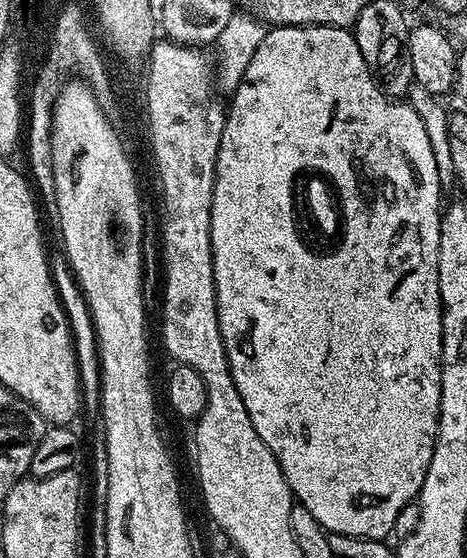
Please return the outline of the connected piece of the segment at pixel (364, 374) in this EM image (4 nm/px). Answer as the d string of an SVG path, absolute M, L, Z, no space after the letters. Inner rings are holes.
M305 24L303 26L272 26L264 33L262 46L254 50L250 58L250 64L246 66L246 72L238 82L238 86L231 93L232 101L227 101L226 115L224 117L224 129L218 146L218 158L216 159L216 177L214 178L214 194L210 206L210 246L212 247L212 265L214 266L214 290L216 291L216 309L218 310L218 326L222 334L222 342L226 346L226 358L230 366L230 374L234 378L234 386L238 394L242 394L242 402L246 406L246 414L250 414L250 422L254 422L254 430L258 430L258 438L266 442L266 446L274 454L278 466L288 483L288 489L293 497L318 522L323 526L325 532L337 532L347 536L358 536L361 540L384 540L393 535L396 527L398 514L407 504L413 503L420 495L420 487L426 478L426 470L430 466L430 458L434 454L436 445L436 431L440 425L440 359L442 358L442 298L438 290L438 234L440 233L440 217L442 215L442 203L440 204L440 179L438 178L438 166L434 162L434 150L430 150L430 138L426 138L426 126L422 126L422 118L412 105L407 102L397 102L389 97L388 93L377 84L372 72L366 66L366 58L362 58L362 50L358 50L358 42L355 35L347 28L331 28L321 24ZM300 164L320 164L320 168L328 168L332 176L336 176L336 182L343 191L344 201L347 203L347 232L349 241L344 252L332 260L322 261L308 258L308 253L300 244L296 244L296 232L292 232L292 216L288 216L288 180L292 180L292 172L300 168Z

